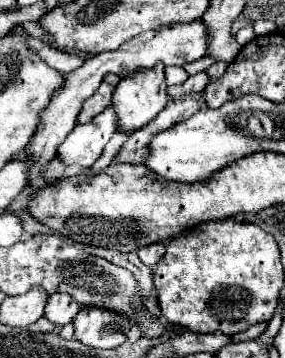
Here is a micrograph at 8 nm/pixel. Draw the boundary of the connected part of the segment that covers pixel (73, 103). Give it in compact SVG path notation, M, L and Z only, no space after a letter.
M197 19L197 21L191 21L191 23L171 23L171 25L163 27L163 29L141 33L135 39L131 39L129 43L123 43L115 51L99 53L99 55L87 59L83 63L83 67L71 71L65 77L65 87L61 87L53 95L49 107L45 109L45 113L41 117L37 133L31 139L31 149L27 151L29 153L27 159L31 163L31 169L29 169L29 187L37 189L35 185L39 183L37 179L41 177L41 171L43 171L45 163L49 159L53 159L53 155L57 153L59 143L63 143L63 139L75 127L77 115L79 115L79 111L83 107L83 101L99 89L99 83L103 81L103 77L107 73L115 73L119 77L127 77L127 75L131 75L137 69L151 69L157 61L163 61L165 65L183 67L185 63L191 63L191 61L197 61L197 59L205 57L207 55L207 43L209 43L209 39L207 39L207 25L203 23L203 19Z

